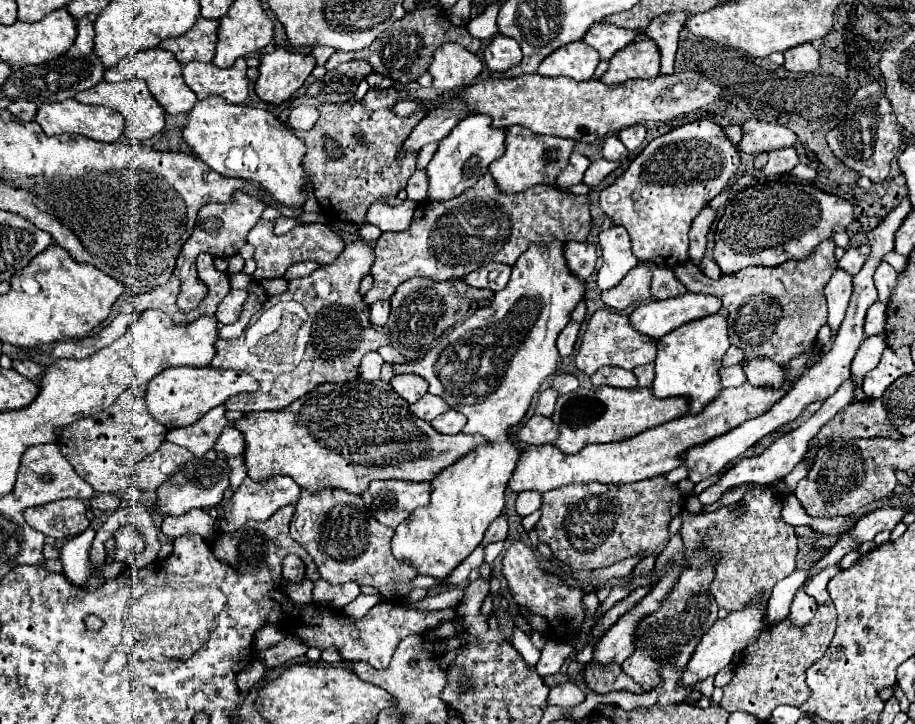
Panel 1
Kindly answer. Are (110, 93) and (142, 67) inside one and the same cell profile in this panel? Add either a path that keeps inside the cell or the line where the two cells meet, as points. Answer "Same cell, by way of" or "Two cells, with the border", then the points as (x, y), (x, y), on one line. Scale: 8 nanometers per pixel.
Two cells, with the border (103, 79), (111, 83), (127, 82), (133, 79), (144, 80), (150, 94), (152, 94), (154, 100), (160, 106), (164, 107), (167, 115)

